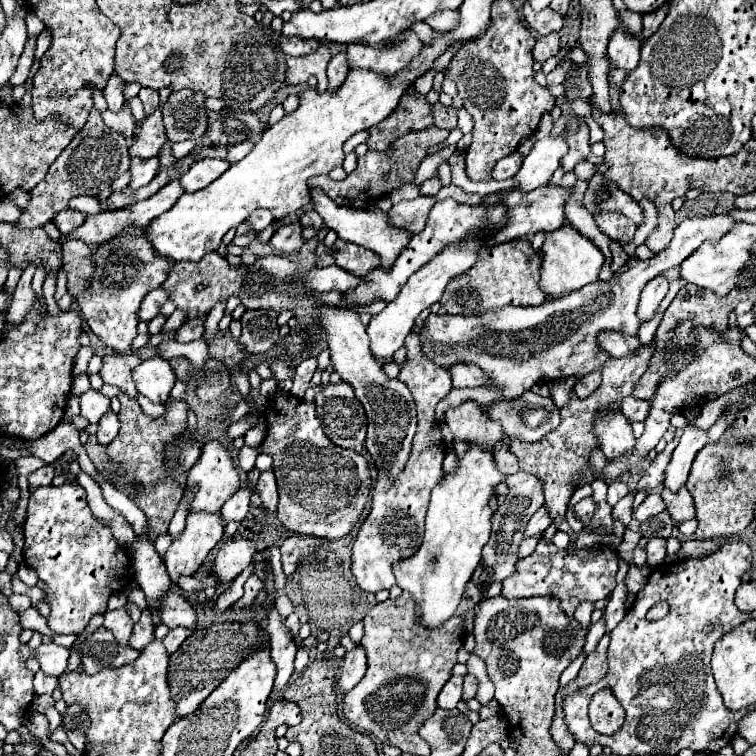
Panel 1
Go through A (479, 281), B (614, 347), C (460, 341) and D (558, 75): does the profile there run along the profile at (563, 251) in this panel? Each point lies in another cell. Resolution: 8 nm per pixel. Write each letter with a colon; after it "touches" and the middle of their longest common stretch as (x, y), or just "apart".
A: touches (540, 274)
B: apart
C: touches (584, 285)
D: apart

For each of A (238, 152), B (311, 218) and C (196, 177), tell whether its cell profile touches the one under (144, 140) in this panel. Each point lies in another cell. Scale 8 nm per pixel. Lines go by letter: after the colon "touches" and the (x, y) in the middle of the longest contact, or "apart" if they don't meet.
A: apart
B: apart
C: apart

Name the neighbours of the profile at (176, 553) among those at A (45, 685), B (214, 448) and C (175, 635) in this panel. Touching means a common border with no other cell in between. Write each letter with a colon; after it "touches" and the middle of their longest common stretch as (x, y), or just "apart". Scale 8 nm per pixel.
A: apart
B: touches (203, 511)
C: apart

